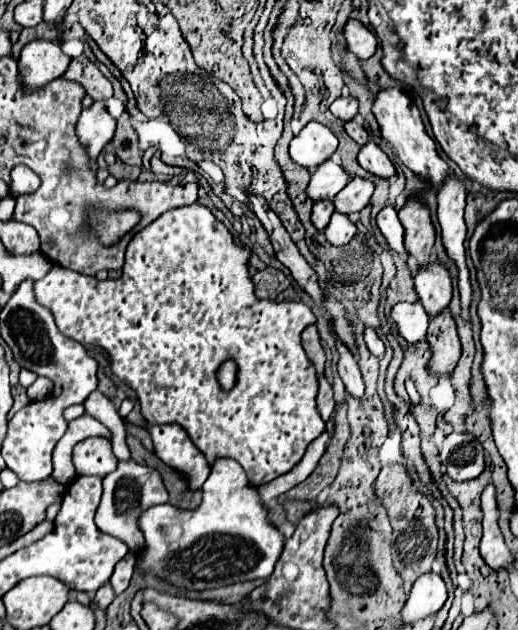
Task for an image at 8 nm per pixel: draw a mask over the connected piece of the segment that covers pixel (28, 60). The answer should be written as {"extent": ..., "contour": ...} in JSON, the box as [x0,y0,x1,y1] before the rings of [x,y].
{"extent":[18,40,70,90],"contour":[[[32,40],[22,48],[18,70],[20,80],[26,90],[40,90],[48,82],[60,78],[70,64],[58,42],[52,40]]]}

